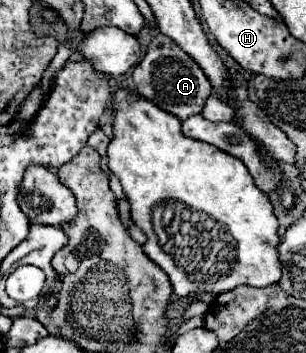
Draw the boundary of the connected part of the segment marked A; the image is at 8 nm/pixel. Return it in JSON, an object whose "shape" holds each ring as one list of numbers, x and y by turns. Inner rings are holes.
{"shape":[[157,34,151,40,145,58,133,70,133,82,137,86,137,96,153,102,179,120,187,120,189,116,199,114,203,110,203,102,207,100,207,96,211,96,211,84,207,82,203,70,165,34]]}

